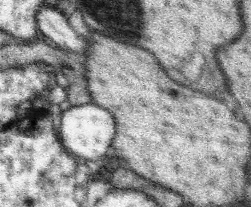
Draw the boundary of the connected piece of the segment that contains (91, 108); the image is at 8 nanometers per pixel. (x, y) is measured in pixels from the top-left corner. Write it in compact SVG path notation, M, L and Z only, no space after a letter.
M92 102L56 112L66 151L80 159L105 156L116 134L111 113Z

